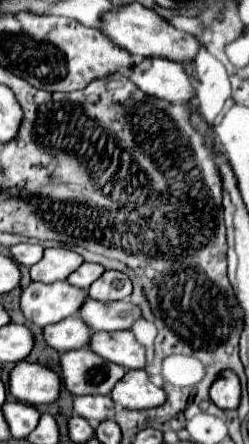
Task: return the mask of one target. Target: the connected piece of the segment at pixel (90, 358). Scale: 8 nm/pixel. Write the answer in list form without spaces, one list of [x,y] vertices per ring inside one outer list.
[[[87,349],[61,353],[59,363],[63,373],[63,385],[71,395],[109,395],[115,383],[125,373],[121,365],[105,361]]]

